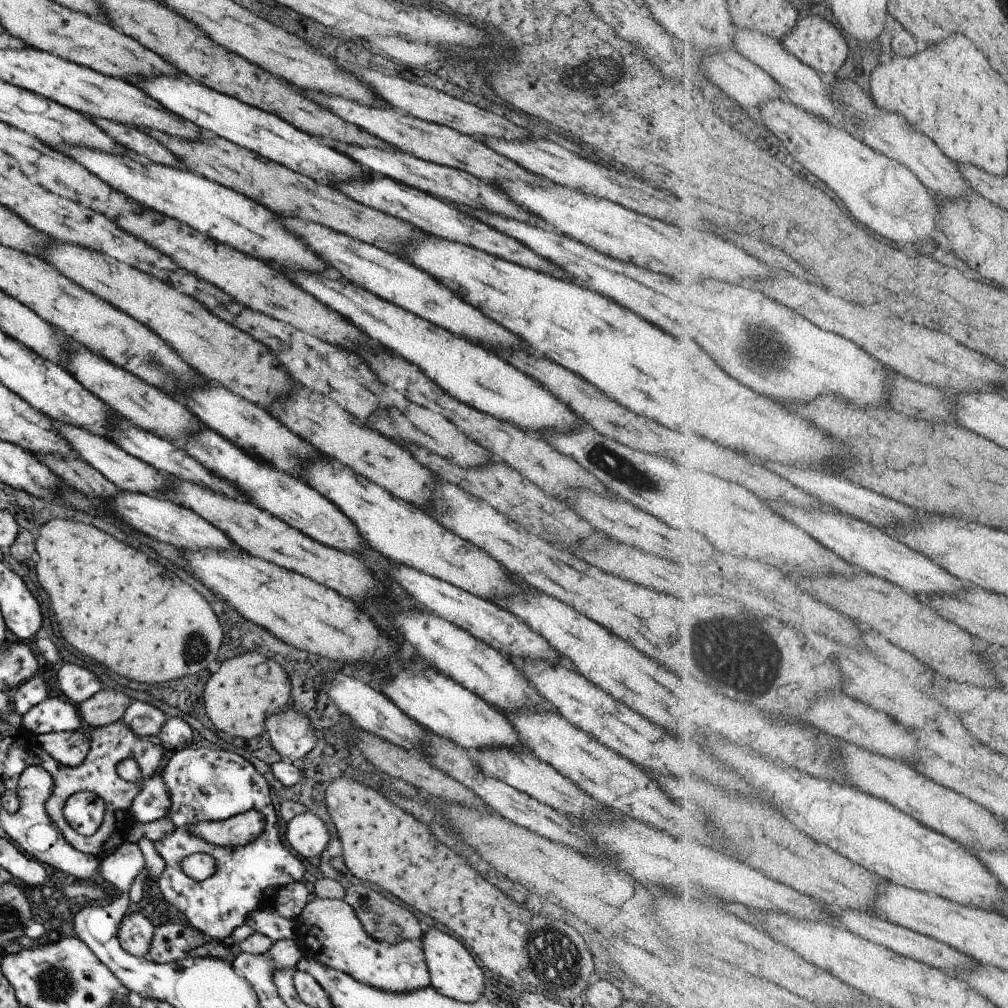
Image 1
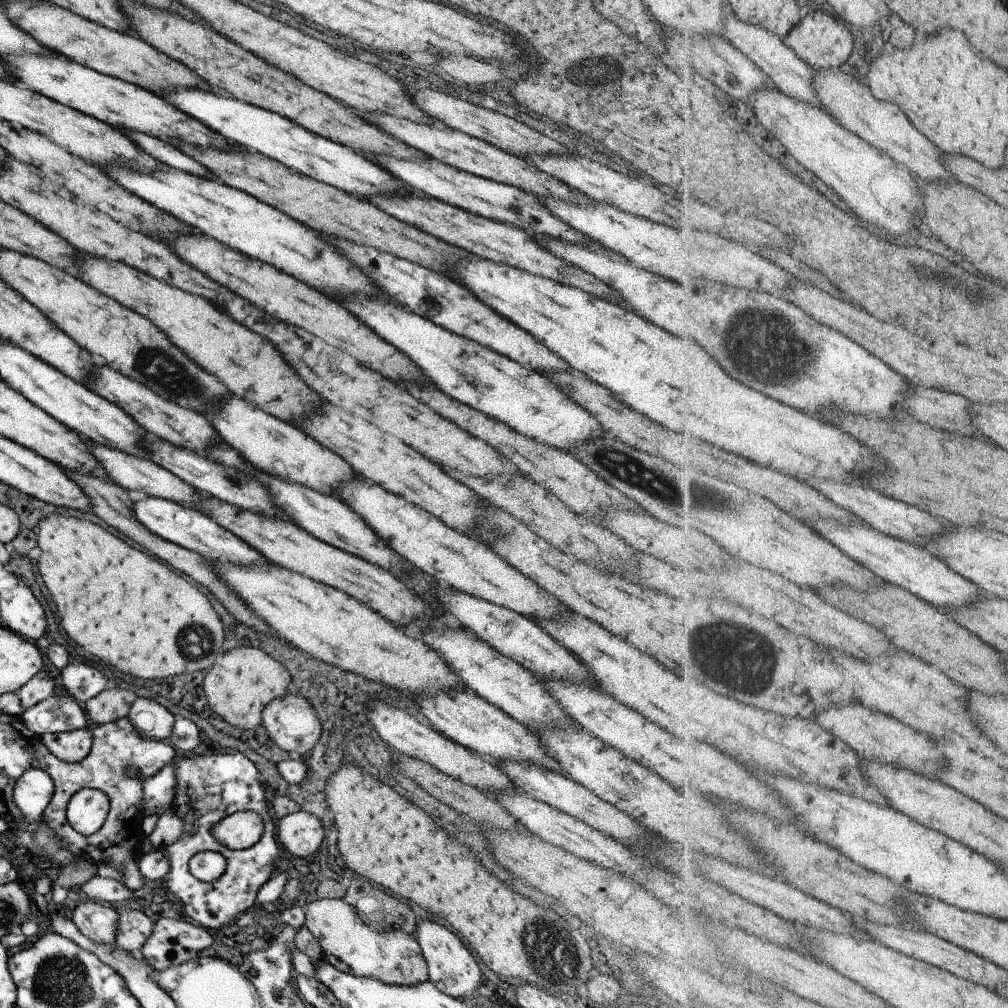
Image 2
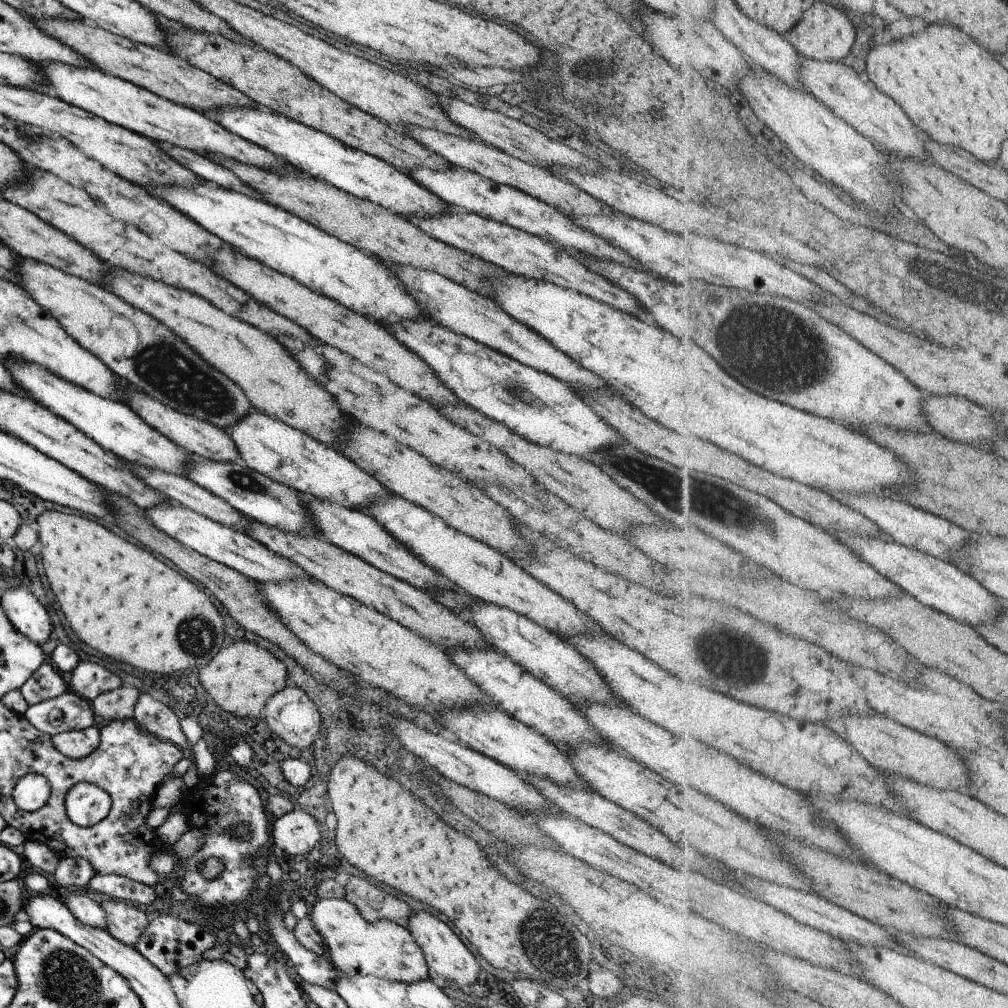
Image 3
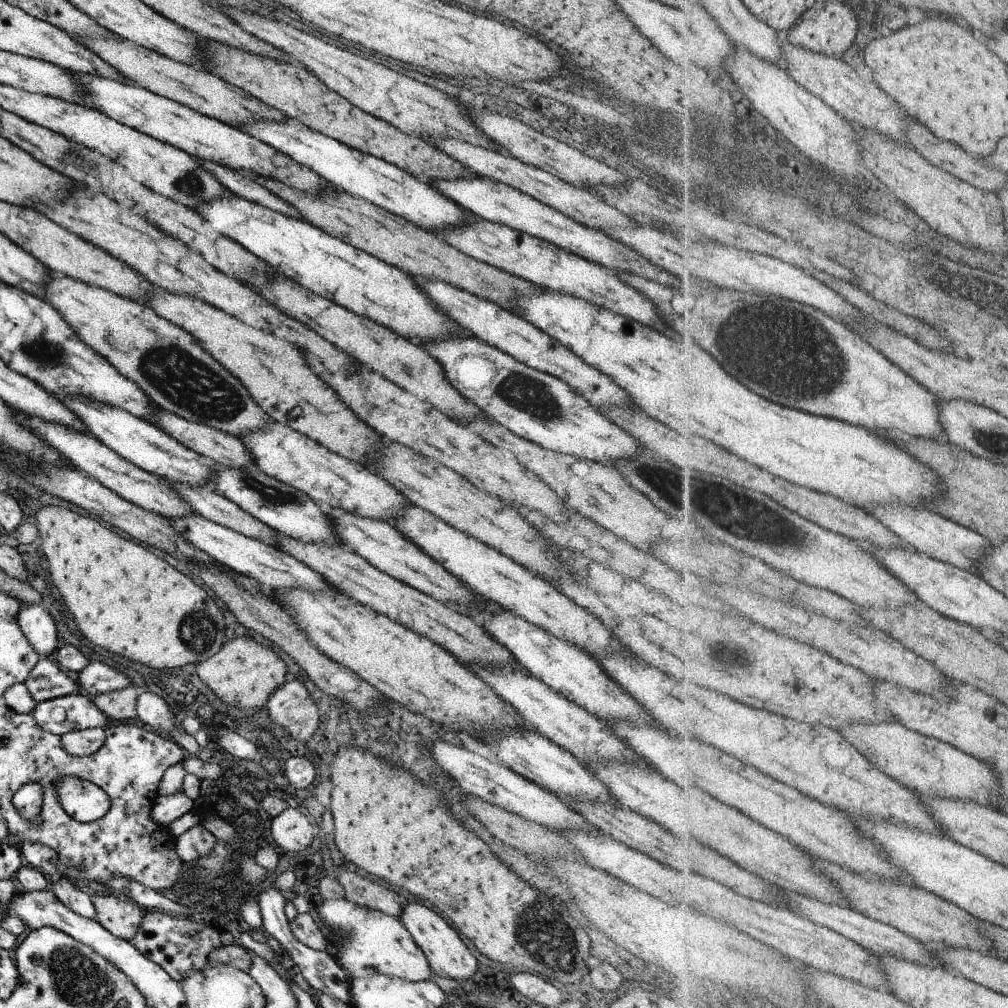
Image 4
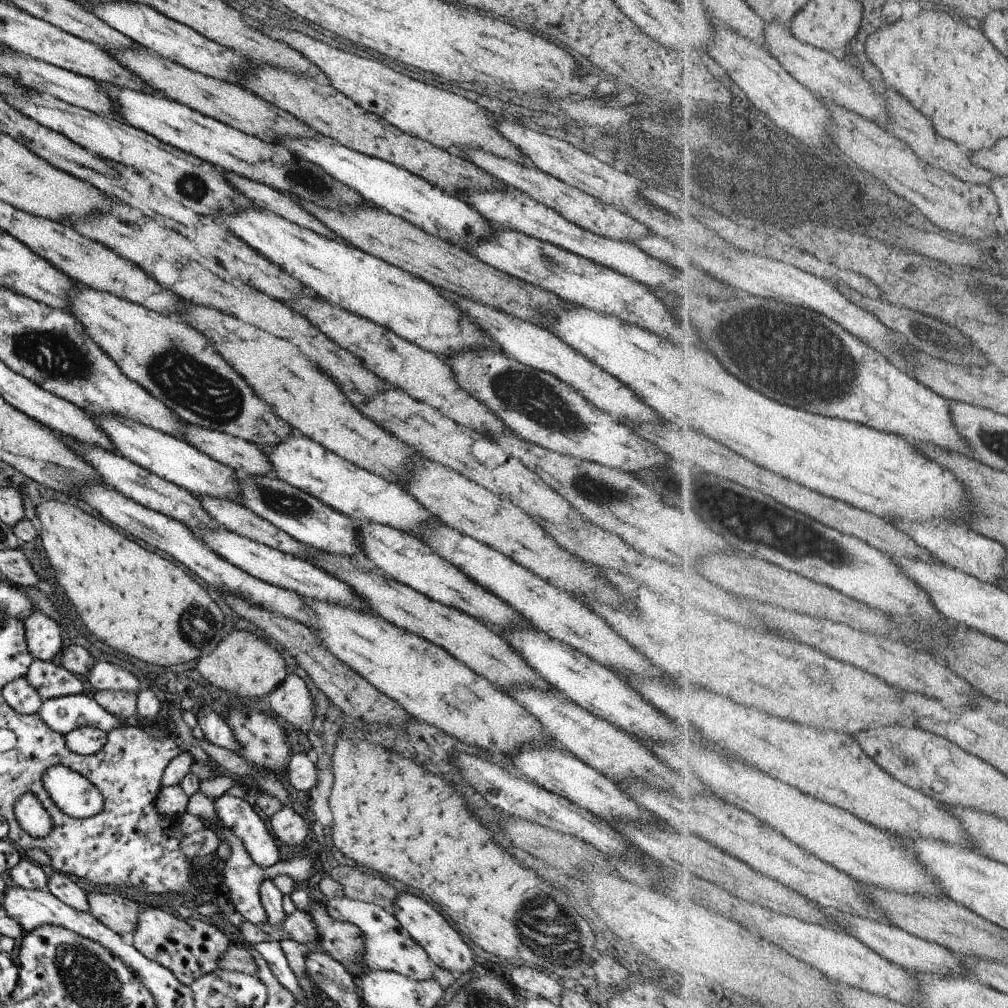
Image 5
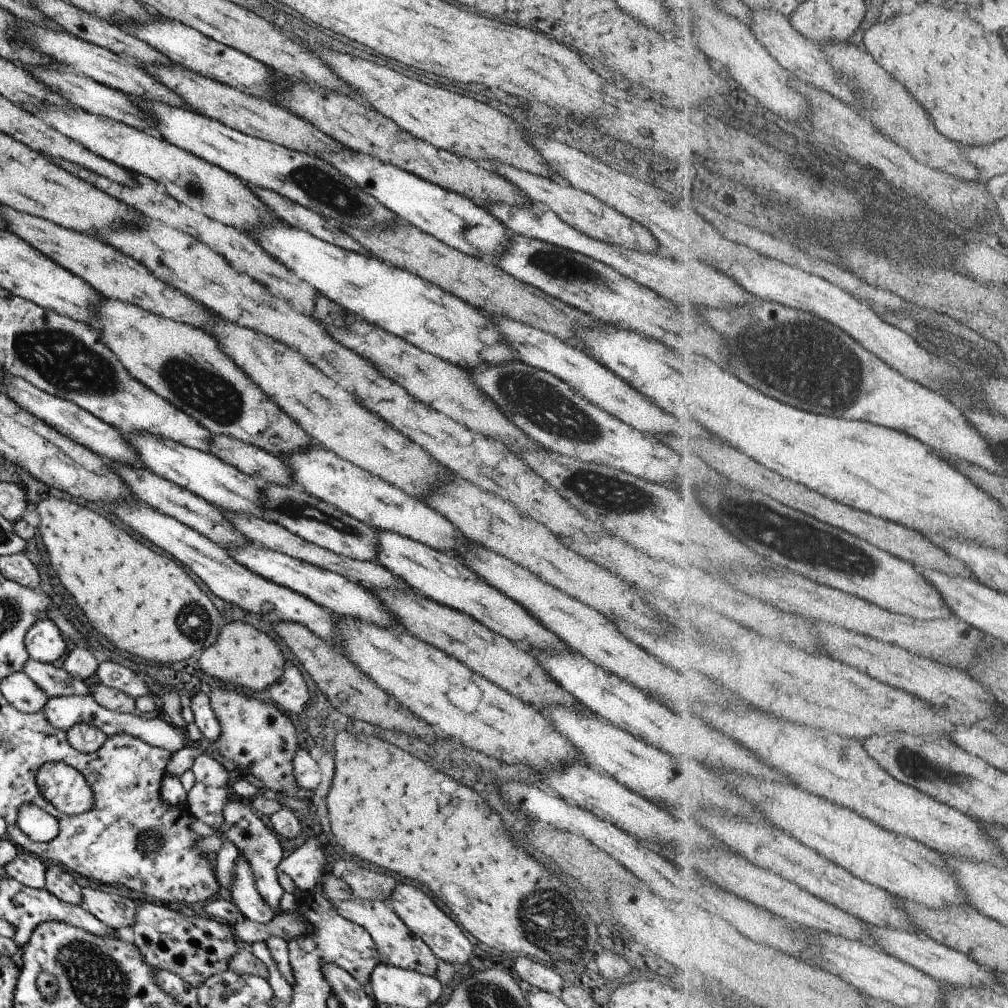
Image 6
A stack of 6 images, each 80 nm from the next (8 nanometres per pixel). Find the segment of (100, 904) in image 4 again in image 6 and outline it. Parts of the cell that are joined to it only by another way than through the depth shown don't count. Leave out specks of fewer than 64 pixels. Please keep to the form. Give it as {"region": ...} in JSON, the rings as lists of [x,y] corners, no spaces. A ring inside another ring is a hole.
{"region":[[[81,887],[81,904],[99,922],[108,926],[109,930],[117,930],[121,926],[132,926],[137,902],[115,892],[102,892],[95,888]]]}

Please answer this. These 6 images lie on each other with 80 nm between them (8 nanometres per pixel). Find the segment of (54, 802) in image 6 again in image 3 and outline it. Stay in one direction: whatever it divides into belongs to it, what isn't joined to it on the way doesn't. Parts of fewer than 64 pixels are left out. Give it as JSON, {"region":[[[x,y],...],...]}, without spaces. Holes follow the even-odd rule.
{"region":[[[78,782],[64,794],[66,817],[77,826],[93,826],[110,811],[110,796],[98,786]]]}

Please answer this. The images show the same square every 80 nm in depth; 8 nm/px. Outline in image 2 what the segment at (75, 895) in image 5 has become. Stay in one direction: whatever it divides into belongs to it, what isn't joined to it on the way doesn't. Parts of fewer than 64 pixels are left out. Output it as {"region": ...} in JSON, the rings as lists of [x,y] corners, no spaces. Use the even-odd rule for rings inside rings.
{"region":[[[93,900],[80,902],[71,911],[70,919],[90,941],[103,941],[119,949],[114,941],[116,912],[111,904],[105,906]]]}

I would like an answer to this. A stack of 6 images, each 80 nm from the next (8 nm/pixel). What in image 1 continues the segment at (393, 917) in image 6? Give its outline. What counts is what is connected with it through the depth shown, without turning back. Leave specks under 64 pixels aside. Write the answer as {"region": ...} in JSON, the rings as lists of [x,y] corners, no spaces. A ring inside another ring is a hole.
{"region":[[[311,898],[297,918],[293,942],[301,957],[311,957],[355,980],[394,993],[414,991],[430,984],[424,954],[419,945],[403,939],[393,944],[376,941],[361,926],[353,909],[343,900]]]}

